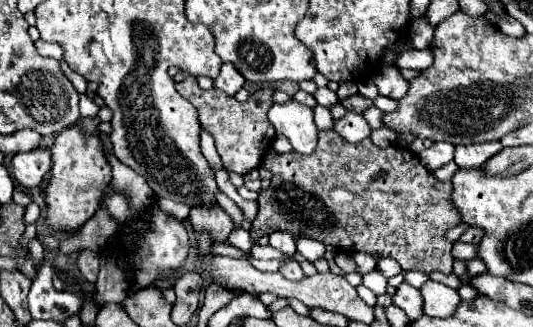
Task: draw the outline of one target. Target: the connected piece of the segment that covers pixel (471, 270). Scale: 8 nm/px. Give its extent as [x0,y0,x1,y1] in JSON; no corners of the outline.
[460,258,486,284]

